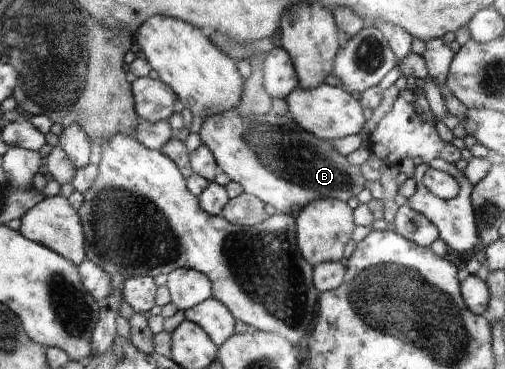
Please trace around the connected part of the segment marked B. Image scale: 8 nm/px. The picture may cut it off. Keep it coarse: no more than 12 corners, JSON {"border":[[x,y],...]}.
{"border":[[293,118],[202,121],[220,171],[278,212],[366,193],[366,169]]}

